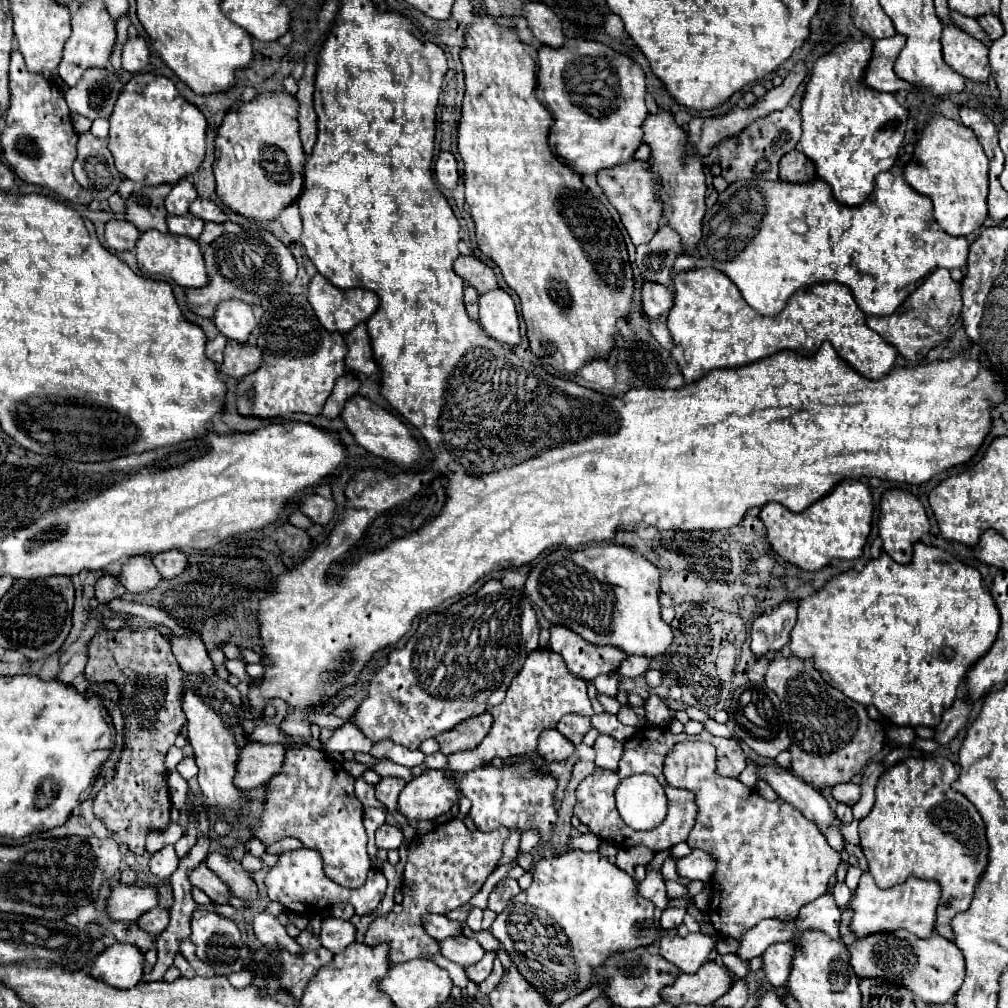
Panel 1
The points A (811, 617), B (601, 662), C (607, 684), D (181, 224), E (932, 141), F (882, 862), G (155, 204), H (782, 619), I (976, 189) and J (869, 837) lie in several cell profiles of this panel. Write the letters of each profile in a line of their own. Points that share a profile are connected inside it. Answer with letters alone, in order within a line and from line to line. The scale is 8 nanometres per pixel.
A
B
C
D
E I
F J
G
H

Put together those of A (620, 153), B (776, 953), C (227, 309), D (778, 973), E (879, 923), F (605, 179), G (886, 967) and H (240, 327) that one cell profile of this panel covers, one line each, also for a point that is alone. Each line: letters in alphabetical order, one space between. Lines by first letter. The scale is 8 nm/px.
A
B D
C H
E
F
G

